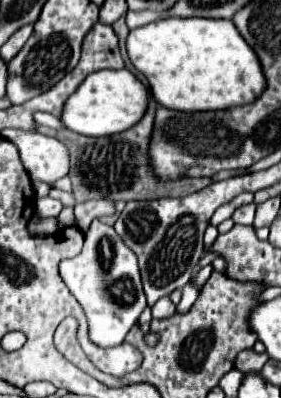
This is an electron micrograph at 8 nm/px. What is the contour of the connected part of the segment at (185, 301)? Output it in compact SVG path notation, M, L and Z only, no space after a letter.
M190 279L190 281L188 281L184 287L182 287L182 299L180 299L180 303L178 303L176 311L180 311L180 313L186 313L186 311L192 307L192 303L196 301L198 293L200 293L200 289L196 287L194 279Z

